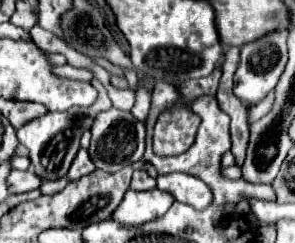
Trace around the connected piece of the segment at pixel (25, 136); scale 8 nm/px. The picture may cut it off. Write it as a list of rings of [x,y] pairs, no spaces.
[[[100,87],[100,95],[98,95],[94,105],[90,105],[86,109],[68,109],[64,113],[46,113],[46,117],[38,117],[38,119],[26,123],[22,129],[18,129],[18,139],[28,149],[28,157],[30,157],[30,163],[34,167],[34,173],[42,181],[54,181],[58,177],[64,177],[70,169],[74,155],[80,149],[82,133],[86,129],[90,129],[98,111],[110,109],[110,107],[112,107],[112,101],[110,101],[106,89]]]

